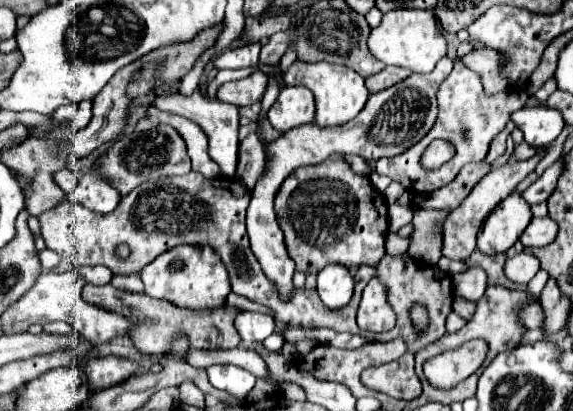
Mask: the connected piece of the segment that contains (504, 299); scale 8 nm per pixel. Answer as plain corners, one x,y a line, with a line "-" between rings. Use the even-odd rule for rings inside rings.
489,285
487,291
485,291
485,295
477,301
477,311
475,311
475,315
473,315
473,319
471,319
461,331
457,331
457,333
453,333
453,335
447,335
447,333
445,333
439,341
427,345
425,349
421,349
421,351
415,355
415,359
417,359
417,375
423,377
421,365
423,365
427,359
431,359
433,355
443,353
443,351
449,351
449,349
455,349
455,347
461,347
463,343
467,343
467,341
471,341
471,339
477,339
477,337
481,337
481,339
485,339
485,341
489,343
487,363
489,363
497,353
501,353
501,351
511,351
511,349
519,347
521,341
523,341
523,337
525,337
525,333
527,333
527,327
521,323
519,313
521,313
527,305
533,305
533,303
539,303
539,297
535,297
535,295
529,293
529,291
515,291
515,289
505,289
505,287
501,287
501,285

